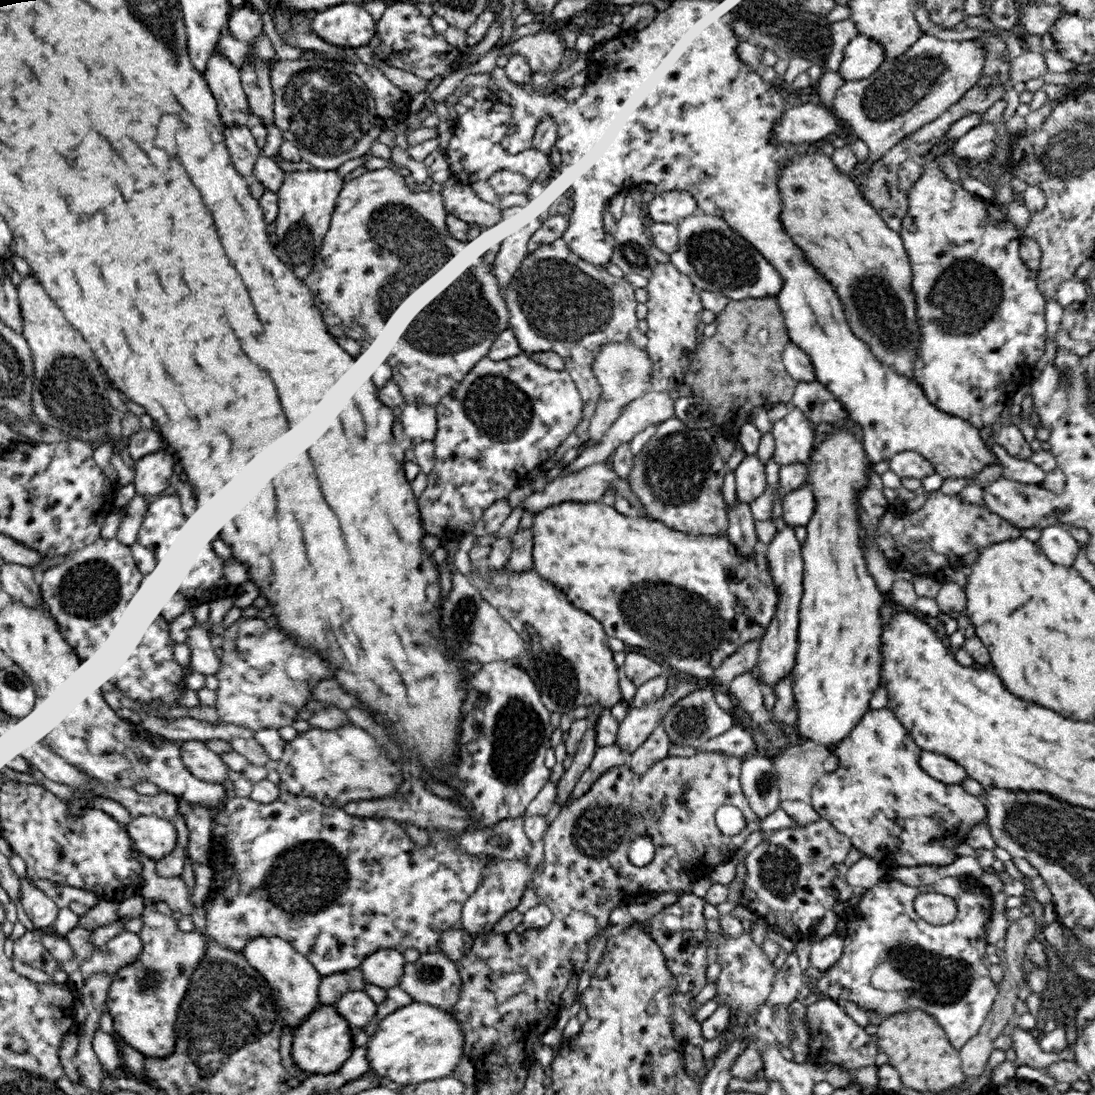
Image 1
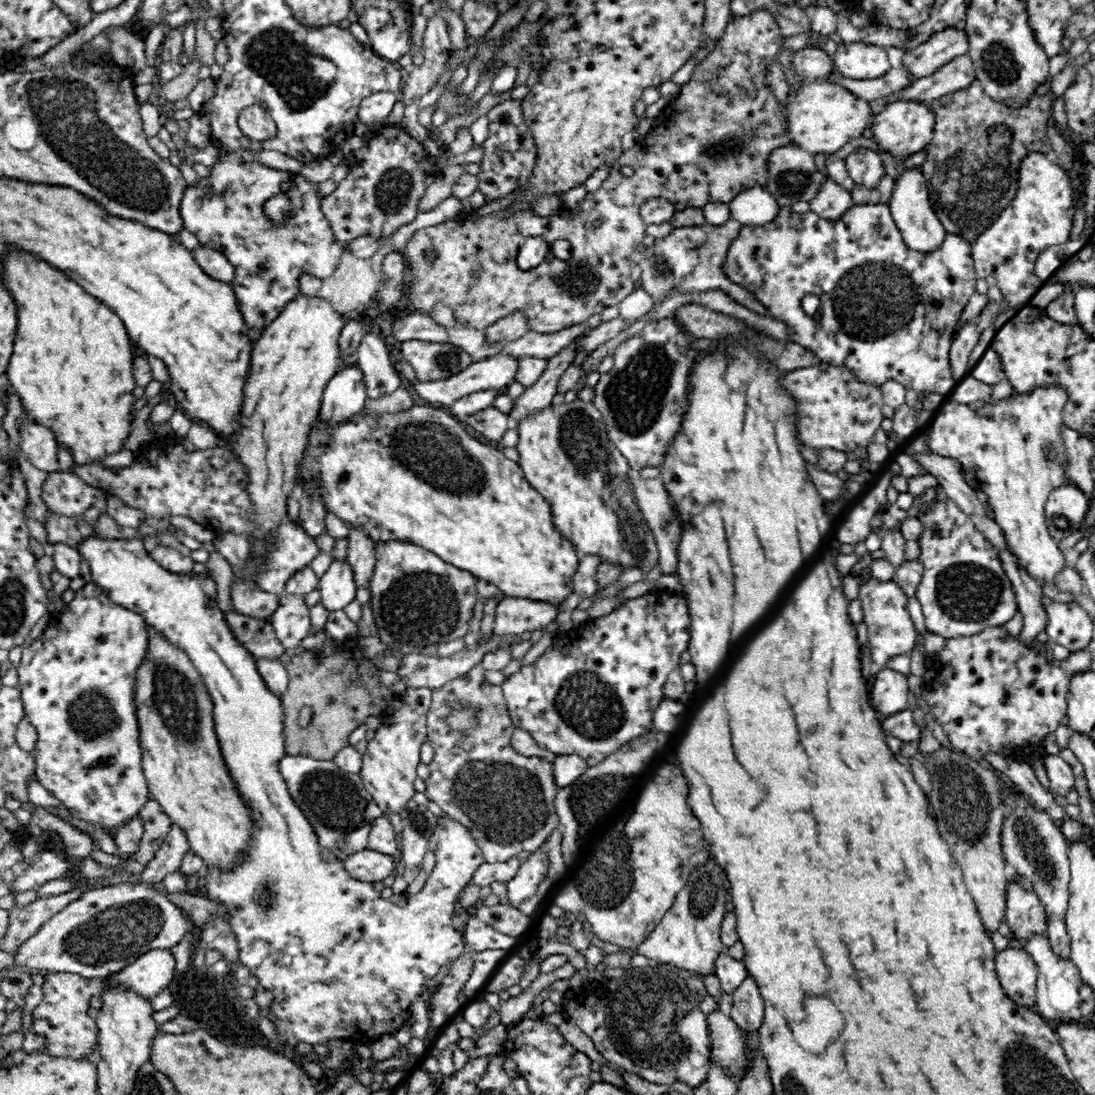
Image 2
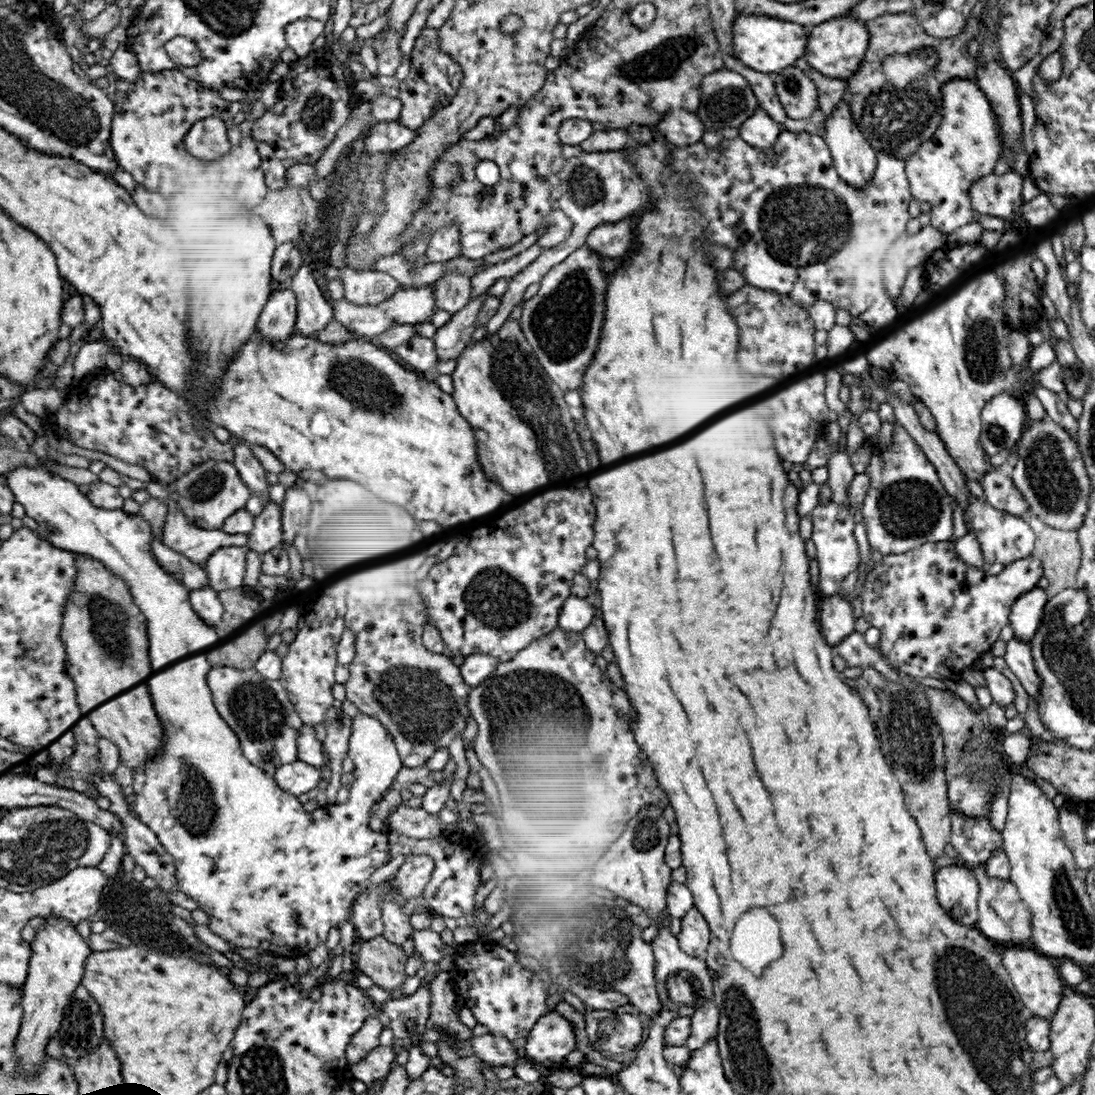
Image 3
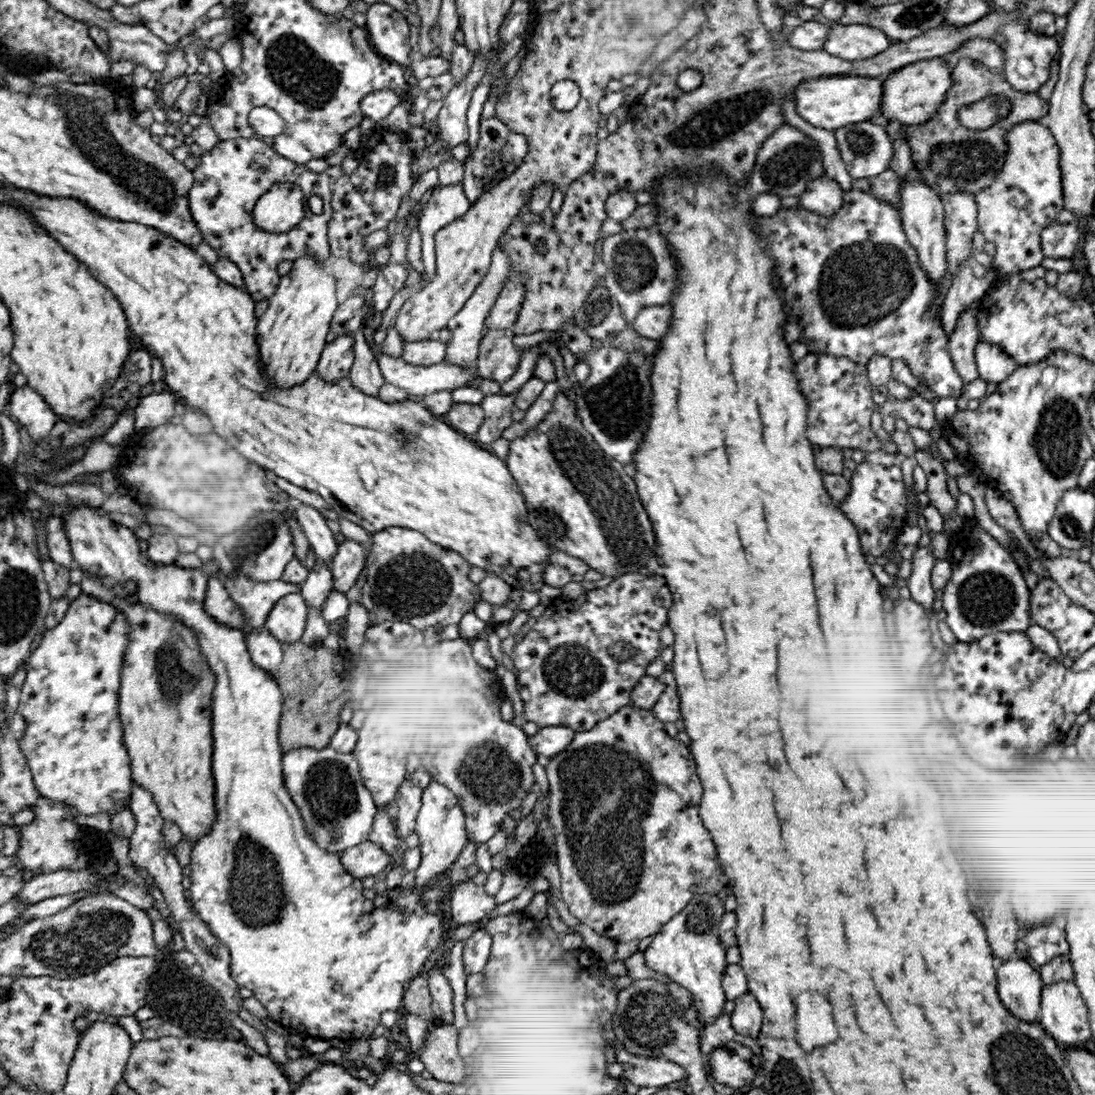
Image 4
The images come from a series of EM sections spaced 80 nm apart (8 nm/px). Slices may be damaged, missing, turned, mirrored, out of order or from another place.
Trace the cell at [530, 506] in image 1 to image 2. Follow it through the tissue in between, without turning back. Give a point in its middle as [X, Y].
[514, 616]

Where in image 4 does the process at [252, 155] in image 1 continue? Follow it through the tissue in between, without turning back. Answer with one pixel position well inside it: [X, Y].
[746, 1019]

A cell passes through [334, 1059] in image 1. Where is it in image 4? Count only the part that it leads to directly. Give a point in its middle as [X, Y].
[913, 93]

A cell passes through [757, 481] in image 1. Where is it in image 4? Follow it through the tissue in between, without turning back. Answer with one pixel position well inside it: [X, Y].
[321, 584]

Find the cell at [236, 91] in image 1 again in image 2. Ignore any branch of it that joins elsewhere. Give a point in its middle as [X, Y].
[754, 1087]

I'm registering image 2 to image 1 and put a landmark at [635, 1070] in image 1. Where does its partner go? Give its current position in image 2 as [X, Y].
[592, 37]

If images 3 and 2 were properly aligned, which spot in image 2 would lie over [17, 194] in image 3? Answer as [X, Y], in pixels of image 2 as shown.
[89, 261]

